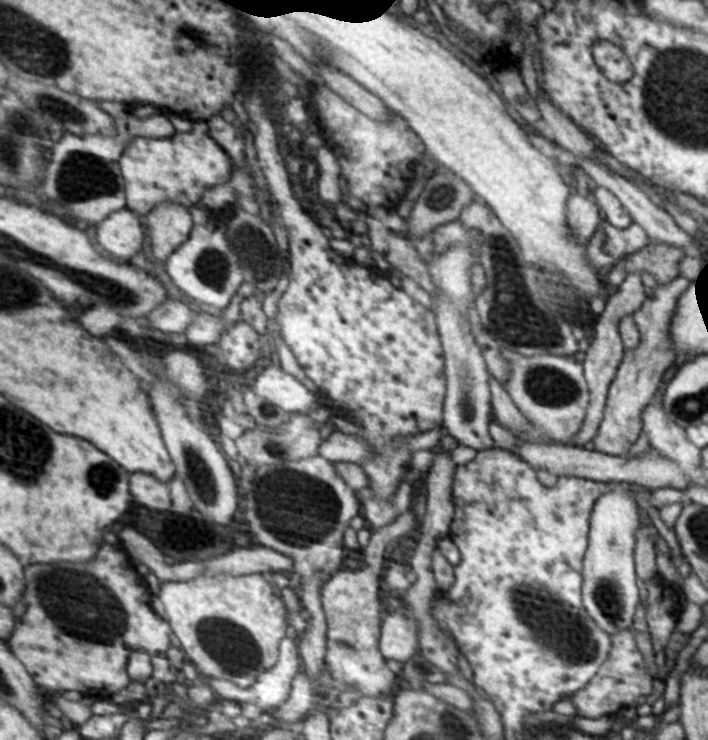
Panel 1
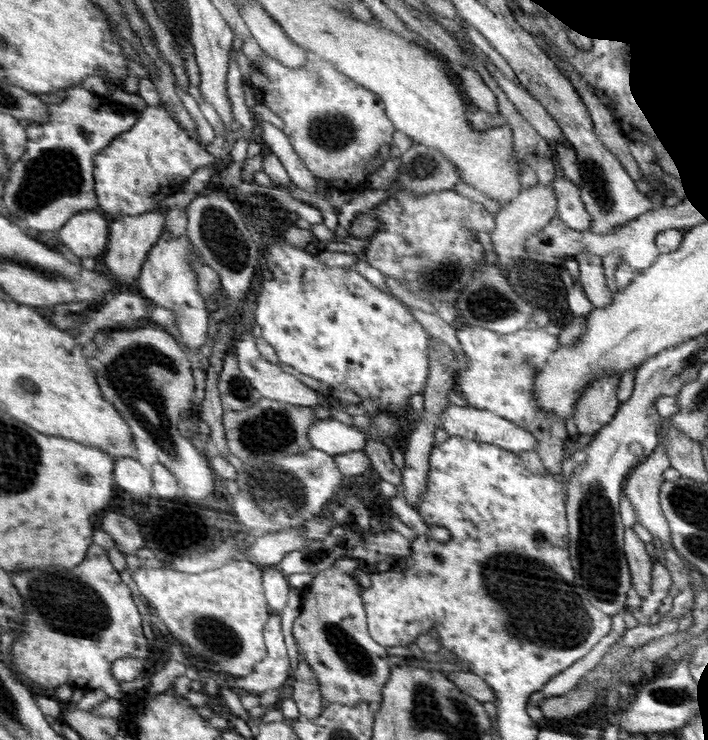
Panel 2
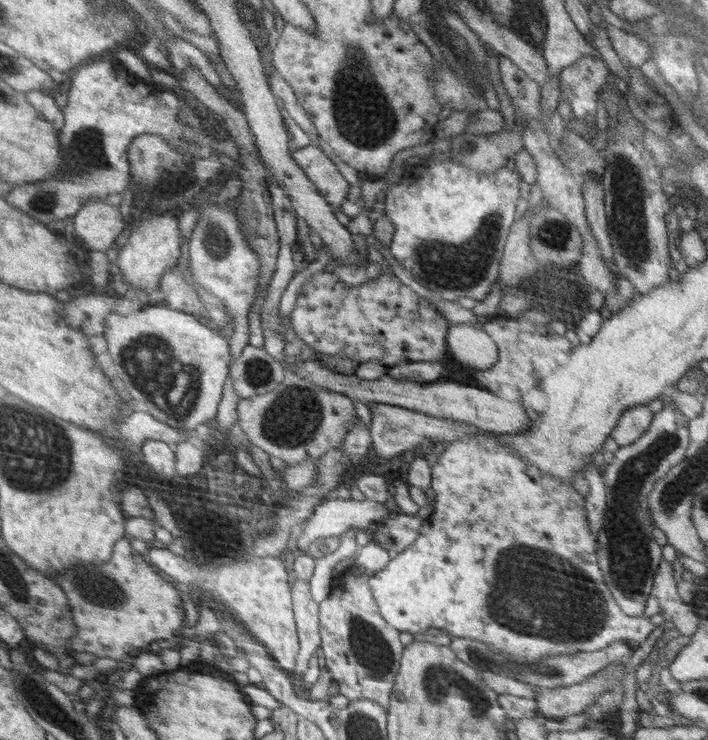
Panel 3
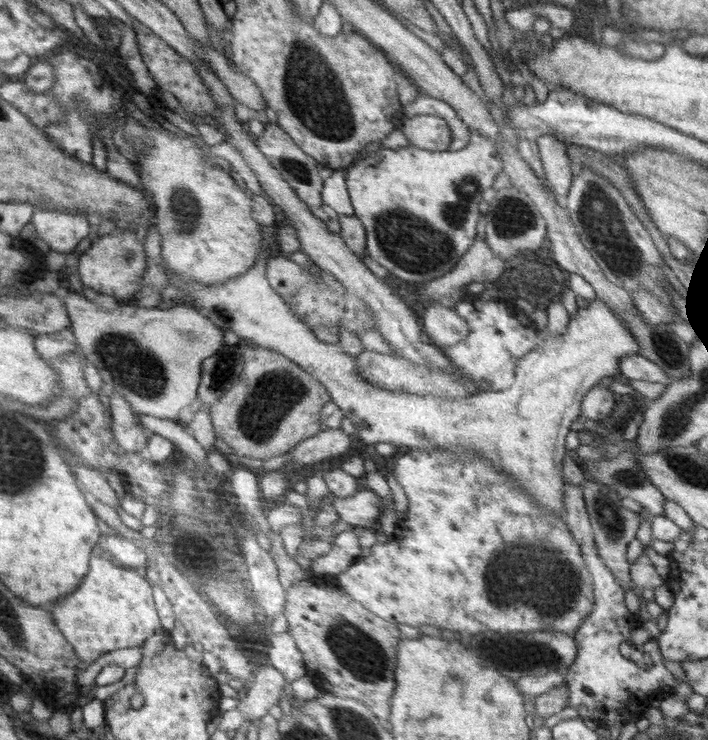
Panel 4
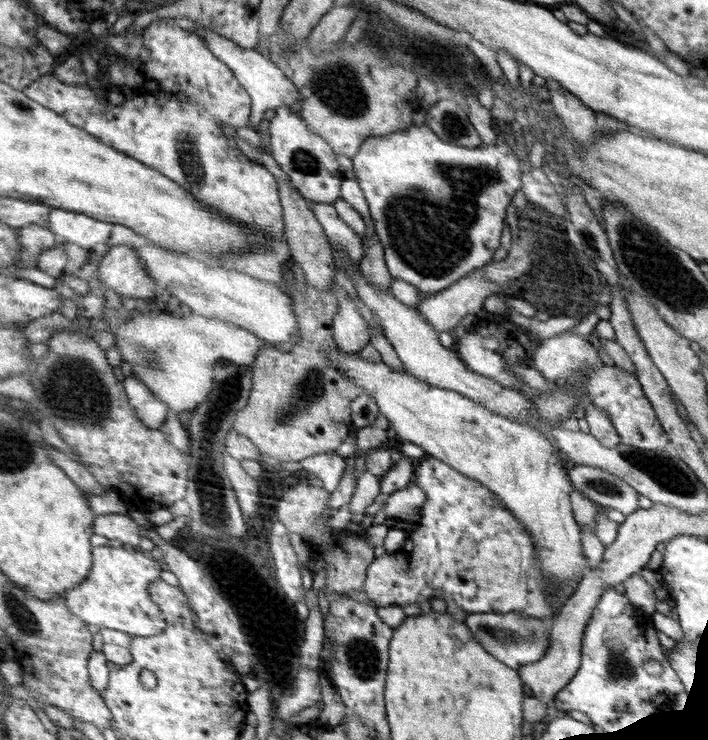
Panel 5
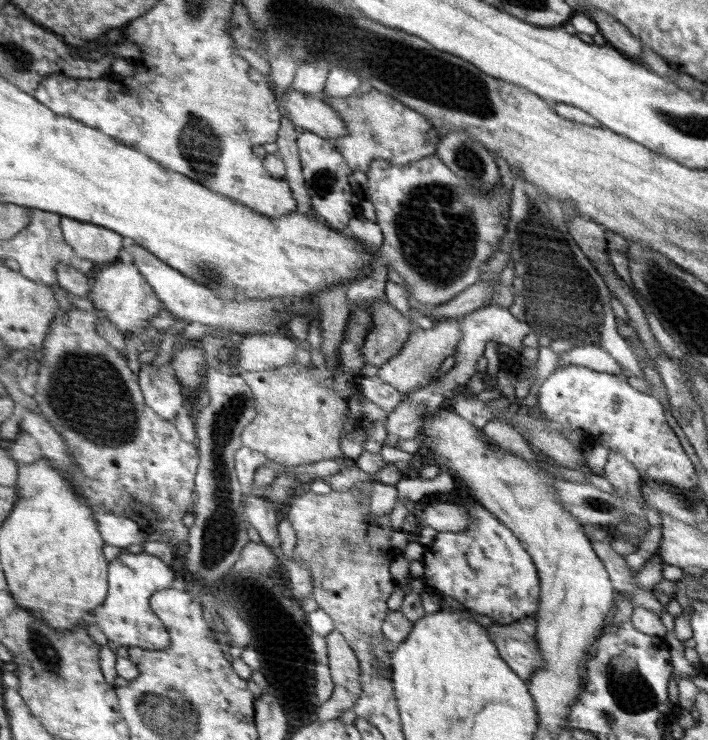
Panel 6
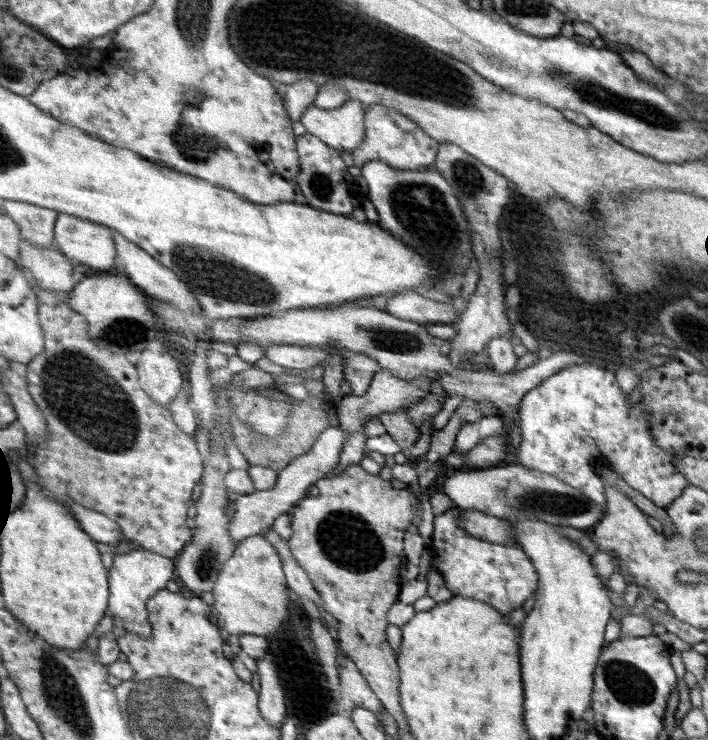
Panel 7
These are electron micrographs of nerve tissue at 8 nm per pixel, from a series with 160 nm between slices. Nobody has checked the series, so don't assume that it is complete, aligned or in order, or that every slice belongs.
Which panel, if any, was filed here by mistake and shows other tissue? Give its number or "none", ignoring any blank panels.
none

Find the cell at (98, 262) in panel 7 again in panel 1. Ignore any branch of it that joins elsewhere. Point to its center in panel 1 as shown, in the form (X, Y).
(121, 235)

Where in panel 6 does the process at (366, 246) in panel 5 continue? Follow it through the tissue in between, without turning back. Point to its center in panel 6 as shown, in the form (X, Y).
(390, 331)

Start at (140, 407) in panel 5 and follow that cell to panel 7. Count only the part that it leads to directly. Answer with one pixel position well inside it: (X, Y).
(160, 376)

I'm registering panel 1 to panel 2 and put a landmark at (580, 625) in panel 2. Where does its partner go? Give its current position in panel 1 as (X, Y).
(593, 650)

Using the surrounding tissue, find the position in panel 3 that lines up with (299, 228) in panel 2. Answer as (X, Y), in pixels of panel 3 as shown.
(329, 219)

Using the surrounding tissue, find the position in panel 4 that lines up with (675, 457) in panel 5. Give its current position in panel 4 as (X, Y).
(678, 448)

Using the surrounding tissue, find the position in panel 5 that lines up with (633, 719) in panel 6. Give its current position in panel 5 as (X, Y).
(620, 696)

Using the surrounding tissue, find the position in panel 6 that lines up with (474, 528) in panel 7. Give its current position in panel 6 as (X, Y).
(474, 528)

